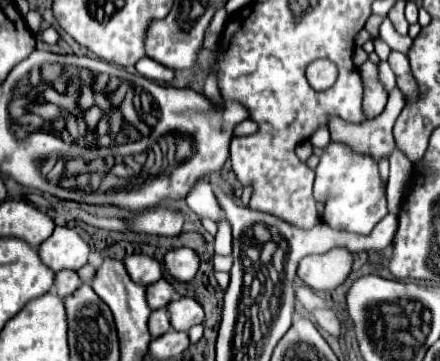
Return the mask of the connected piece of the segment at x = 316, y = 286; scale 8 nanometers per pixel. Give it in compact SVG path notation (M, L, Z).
M333 248L325 254L309 254L301 260L297 276L313 290L333 290L345 282L352 271L353 258L345 248Z

